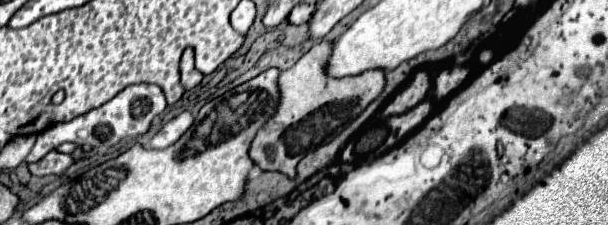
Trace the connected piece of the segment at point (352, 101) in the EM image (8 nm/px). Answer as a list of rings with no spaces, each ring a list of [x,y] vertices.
[[[332,40],[314,44],[292,68],[280,74],[280,106],[274,118],[270,118],[270,122],[262,130],[258,130],[250,148],[250,158],[262,170],[280,170],[294,178],[300,158],[336,138],[344,130],[344,126],[360,116],[366,106],[374,102],[384,90],[386,72],[382,68],[366,70],[356,76],[330,78],[330,74],[326,72],[332,44]]]

